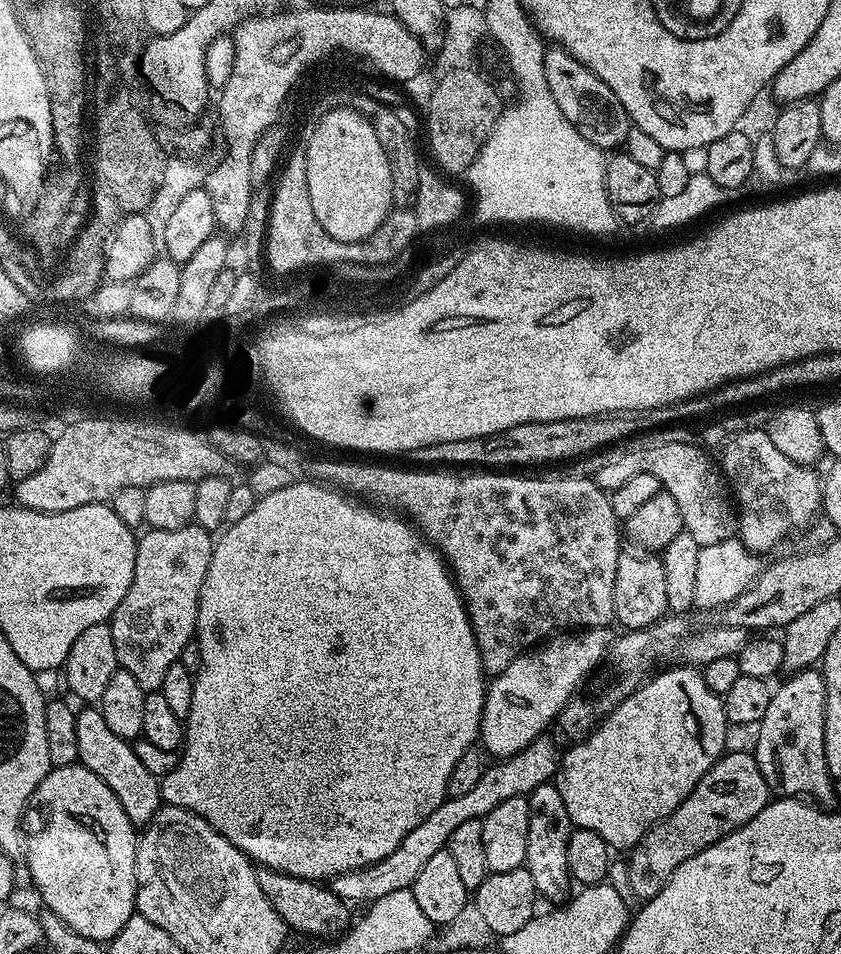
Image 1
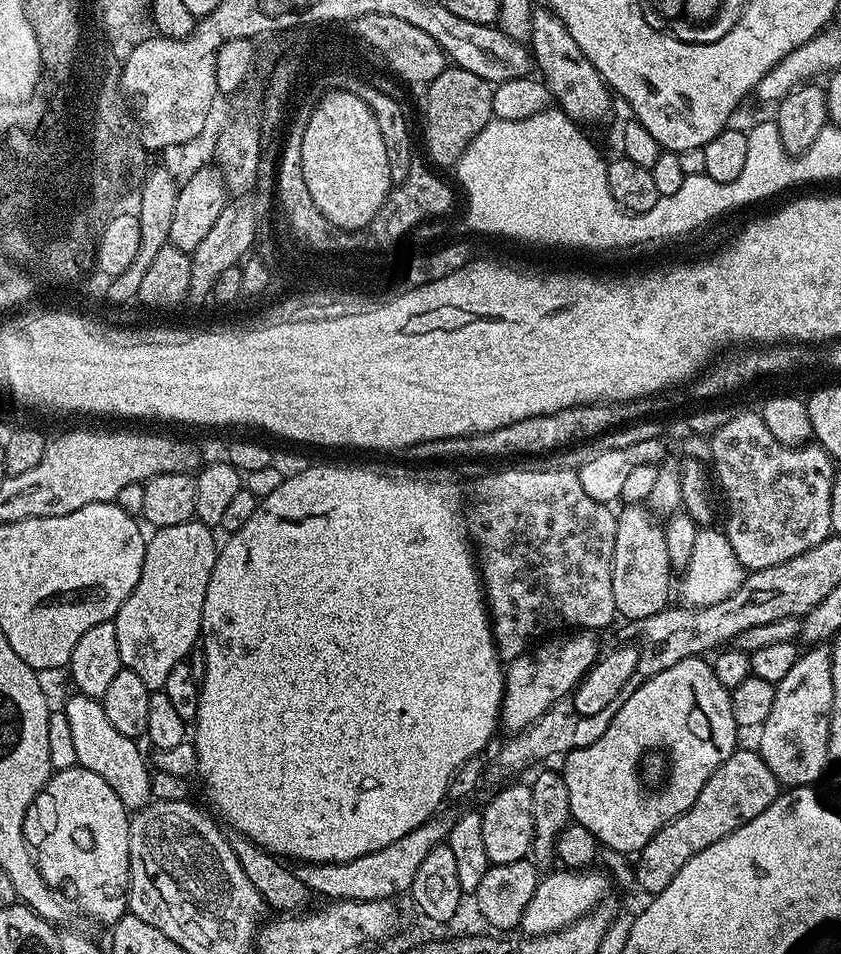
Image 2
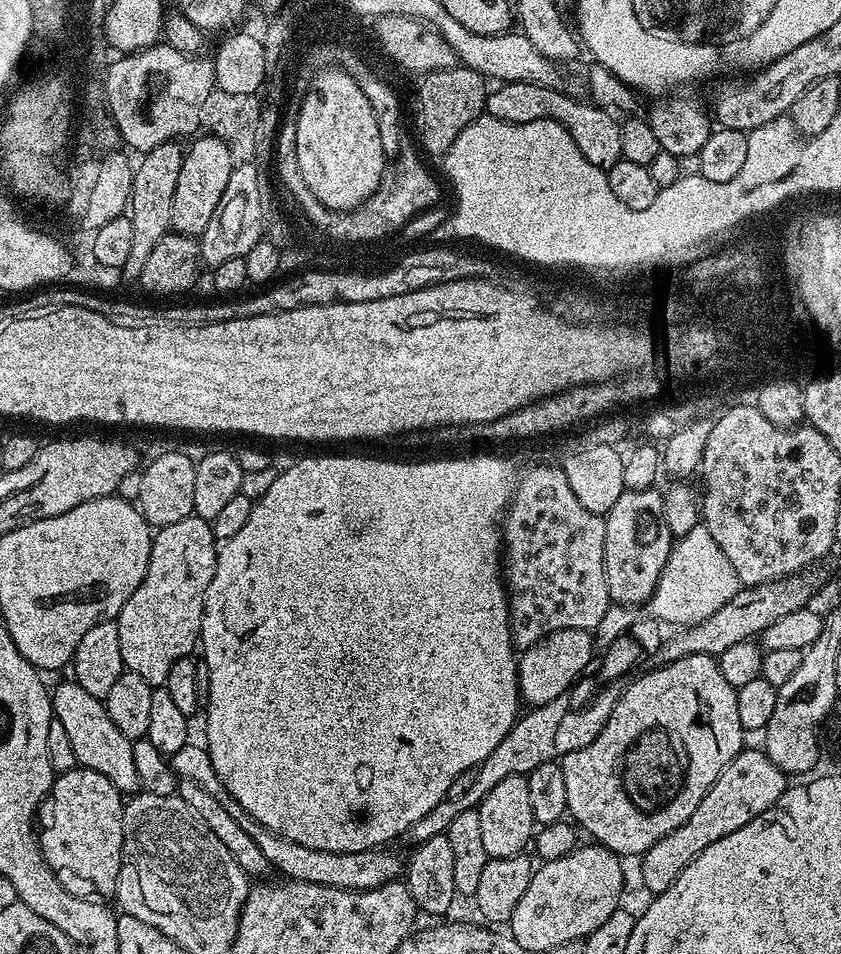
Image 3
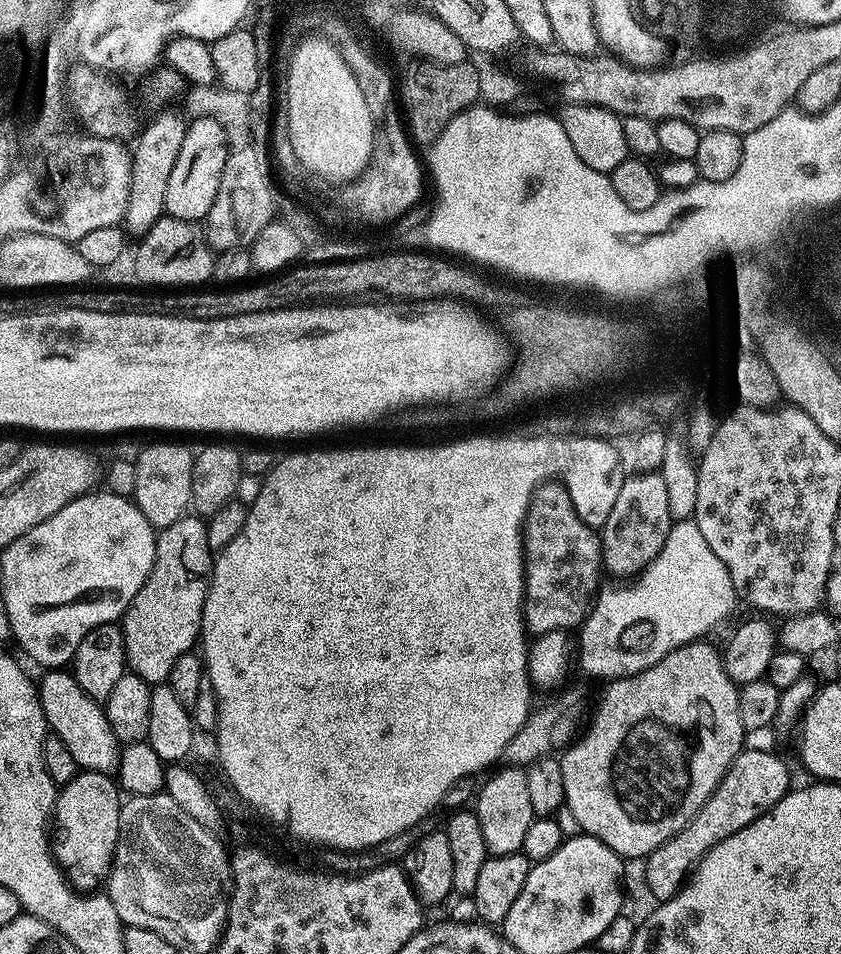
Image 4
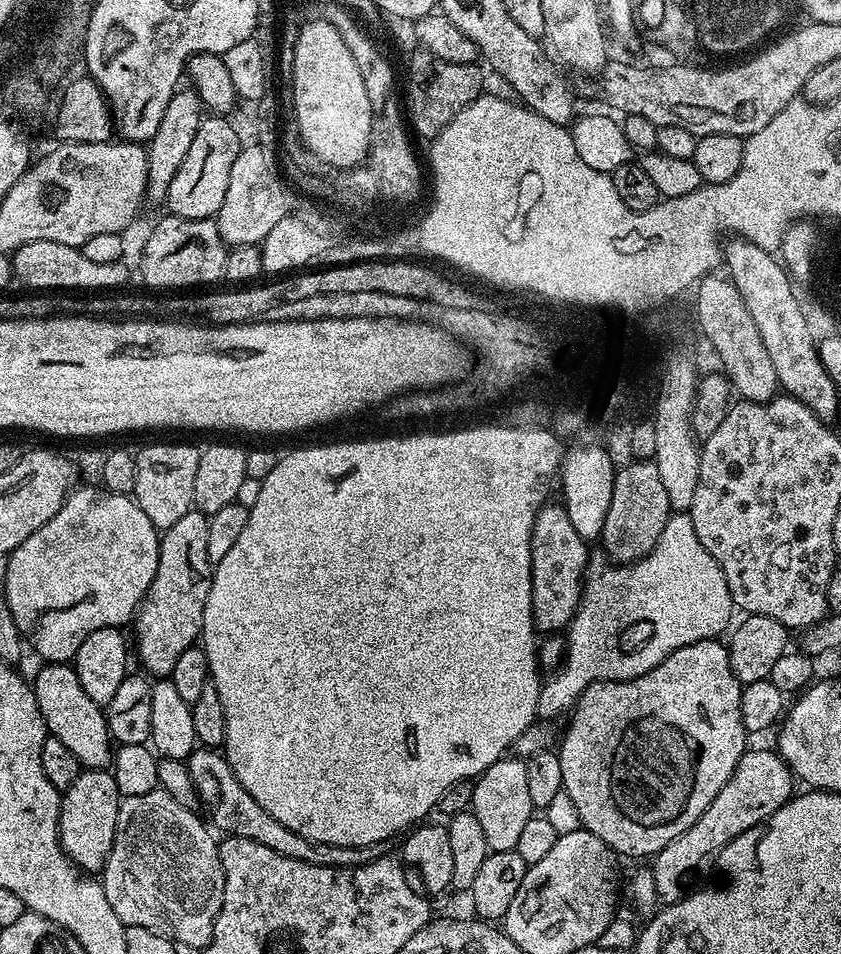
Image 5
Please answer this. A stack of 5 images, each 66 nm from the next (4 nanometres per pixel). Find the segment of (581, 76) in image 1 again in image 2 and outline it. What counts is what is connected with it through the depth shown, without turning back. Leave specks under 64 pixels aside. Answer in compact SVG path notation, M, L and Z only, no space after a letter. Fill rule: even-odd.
M543 6L532 9L532 31L530 33L530 51L535 67L540 68L539 75L549 88L555 107L565 112L571 120L581 126L604 124L614 116L614 93L598 70L582 54L582 46L566 30L555 12ZM532 39L532 40L531 40Z

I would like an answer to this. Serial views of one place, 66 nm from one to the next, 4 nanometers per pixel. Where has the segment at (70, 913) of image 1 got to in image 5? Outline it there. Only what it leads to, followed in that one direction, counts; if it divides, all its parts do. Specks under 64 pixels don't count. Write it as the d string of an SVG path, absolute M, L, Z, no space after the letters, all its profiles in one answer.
M84 770L60 797L60 846L77 868L88 874L103 869L118 826L121 794L108 770Z

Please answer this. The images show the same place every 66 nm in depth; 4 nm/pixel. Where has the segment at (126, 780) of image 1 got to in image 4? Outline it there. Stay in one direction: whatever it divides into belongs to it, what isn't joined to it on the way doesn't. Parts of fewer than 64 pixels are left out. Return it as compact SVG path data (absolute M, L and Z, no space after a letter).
M48 670L38 680L38 691L44 716L48 719L49 729L62 742L66 742L70 754L74 754L77 769L85 772L101 772L115 777L120 770L122 745L116 739L114 730L106 718L101 701L92 700L78 686L76 677L68 670Z

